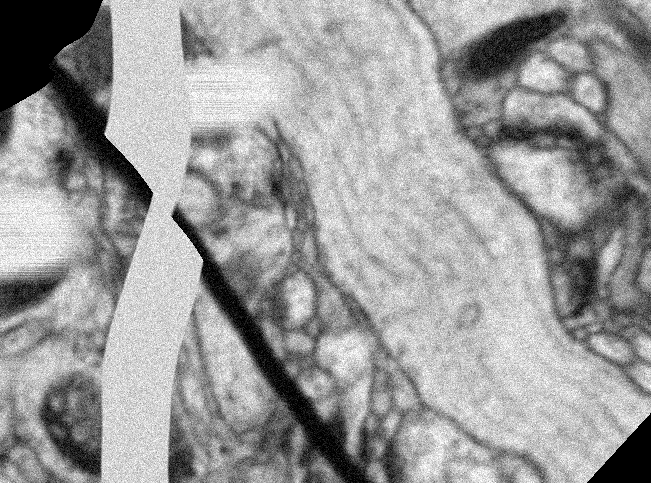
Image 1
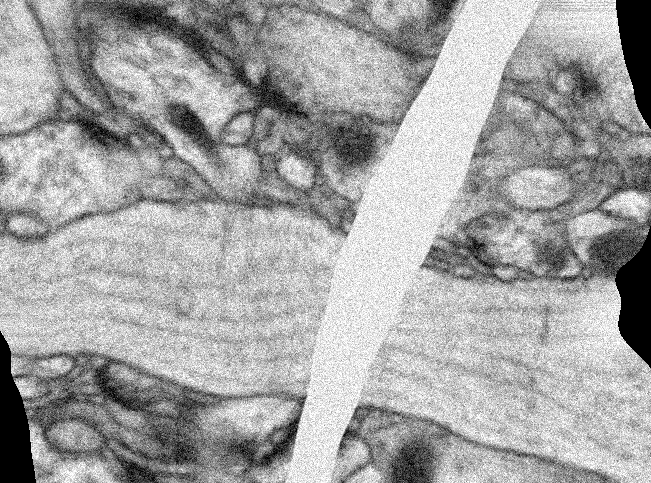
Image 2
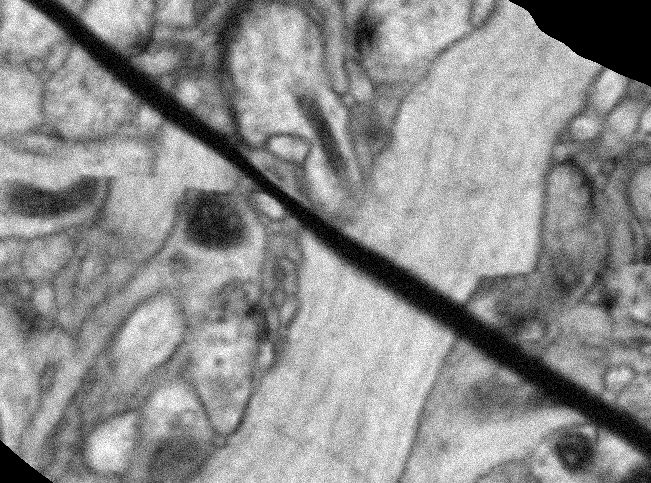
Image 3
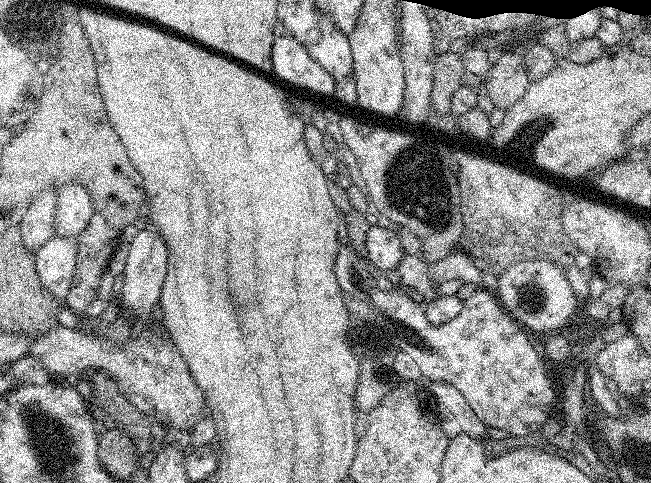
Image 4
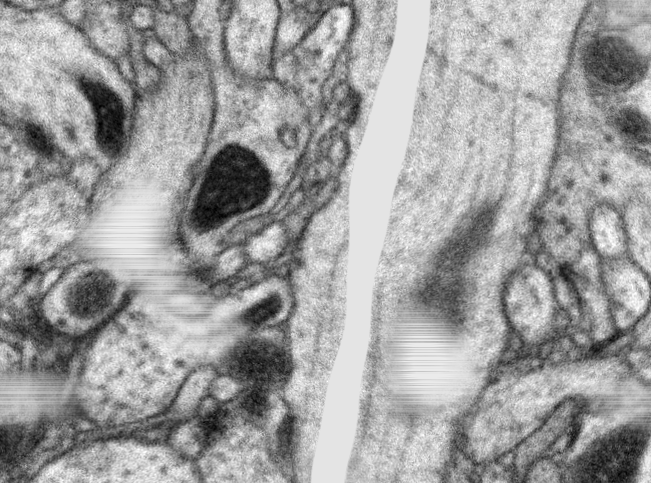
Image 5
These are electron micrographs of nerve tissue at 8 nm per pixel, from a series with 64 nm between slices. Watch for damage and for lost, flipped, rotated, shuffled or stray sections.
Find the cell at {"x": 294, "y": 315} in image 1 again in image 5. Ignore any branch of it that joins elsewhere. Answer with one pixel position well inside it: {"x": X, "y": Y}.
{"x": 271, "y": 245}

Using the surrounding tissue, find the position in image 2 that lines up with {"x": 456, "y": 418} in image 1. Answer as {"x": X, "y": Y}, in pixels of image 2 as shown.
{"x": 112, "y": 216}

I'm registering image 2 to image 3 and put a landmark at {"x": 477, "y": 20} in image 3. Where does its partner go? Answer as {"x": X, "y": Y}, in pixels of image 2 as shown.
{"x": 41, "y": 232}

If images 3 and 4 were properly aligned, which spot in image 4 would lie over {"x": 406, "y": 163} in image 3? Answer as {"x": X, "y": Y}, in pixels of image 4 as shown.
{"x": 328, "y": 334}

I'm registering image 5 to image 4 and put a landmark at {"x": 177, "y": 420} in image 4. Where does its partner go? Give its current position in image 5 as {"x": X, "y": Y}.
{"x": 489, "y": 452}

